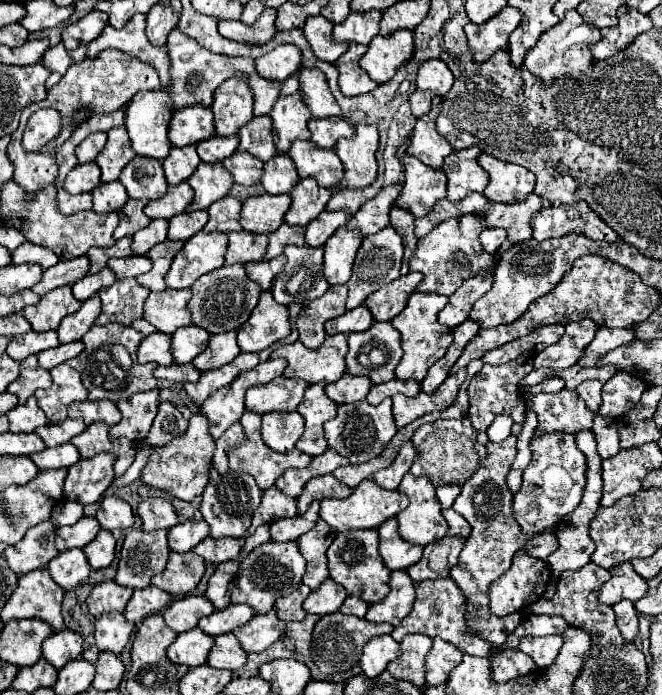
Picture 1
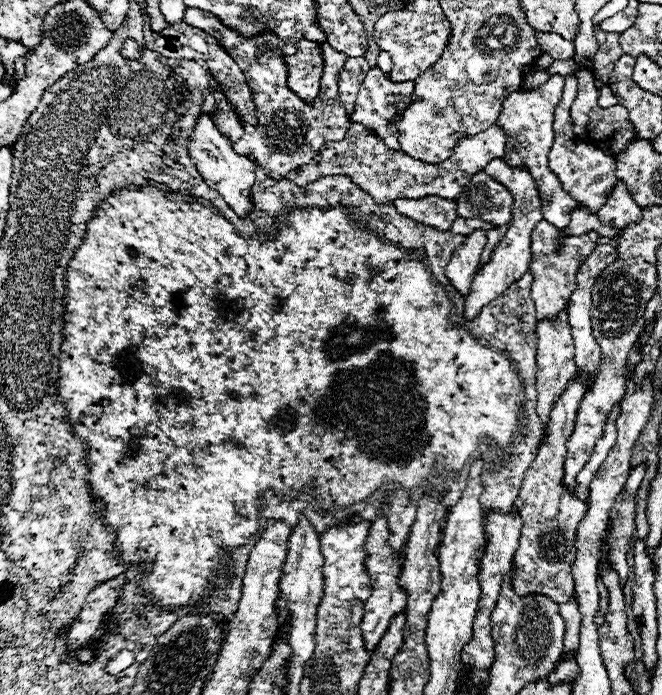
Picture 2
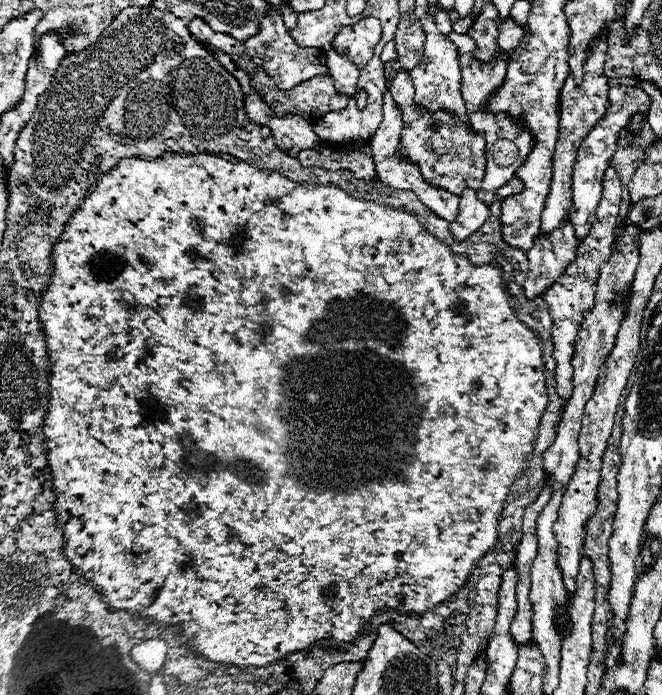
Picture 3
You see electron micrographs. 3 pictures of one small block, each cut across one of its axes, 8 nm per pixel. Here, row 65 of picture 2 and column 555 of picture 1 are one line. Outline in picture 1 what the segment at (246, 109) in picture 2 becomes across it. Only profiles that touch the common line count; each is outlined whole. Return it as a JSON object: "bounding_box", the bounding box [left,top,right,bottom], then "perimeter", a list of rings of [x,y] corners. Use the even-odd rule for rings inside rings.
{"bounding_box":[530,202,618,242],"perimeter":[[[588,202],[552,204],[538,210],[530,220],[534,238],[538,242],[546,238],[560,238],[572,230],[582,230],[592,240],[618,242],[618,234],[588,206]]]}

